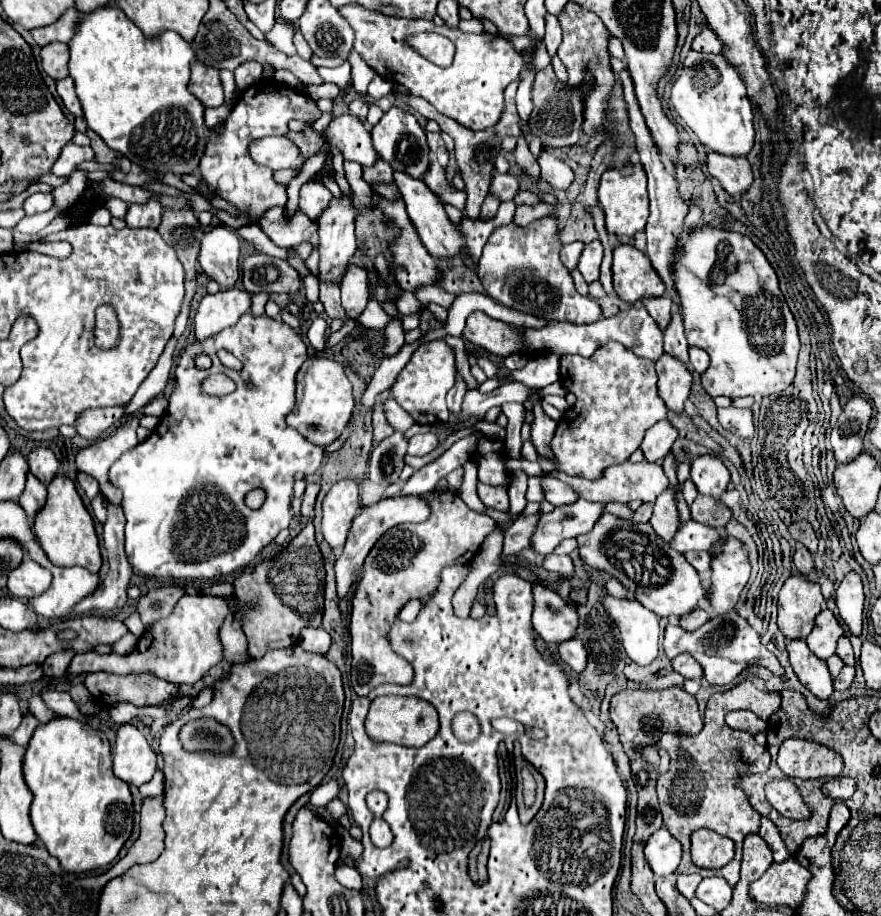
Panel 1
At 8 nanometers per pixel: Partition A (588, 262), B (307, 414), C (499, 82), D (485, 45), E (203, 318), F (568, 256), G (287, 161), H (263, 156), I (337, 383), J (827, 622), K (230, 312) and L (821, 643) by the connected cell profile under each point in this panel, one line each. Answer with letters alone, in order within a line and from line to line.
A
B I
C D
E K
F
G H
J L

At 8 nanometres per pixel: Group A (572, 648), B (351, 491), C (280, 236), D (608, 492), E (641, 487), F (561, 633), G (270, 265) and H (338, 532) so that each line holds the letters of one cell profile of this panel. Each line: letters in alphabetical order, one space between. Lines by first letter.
A
B H
C
D E
F
G

